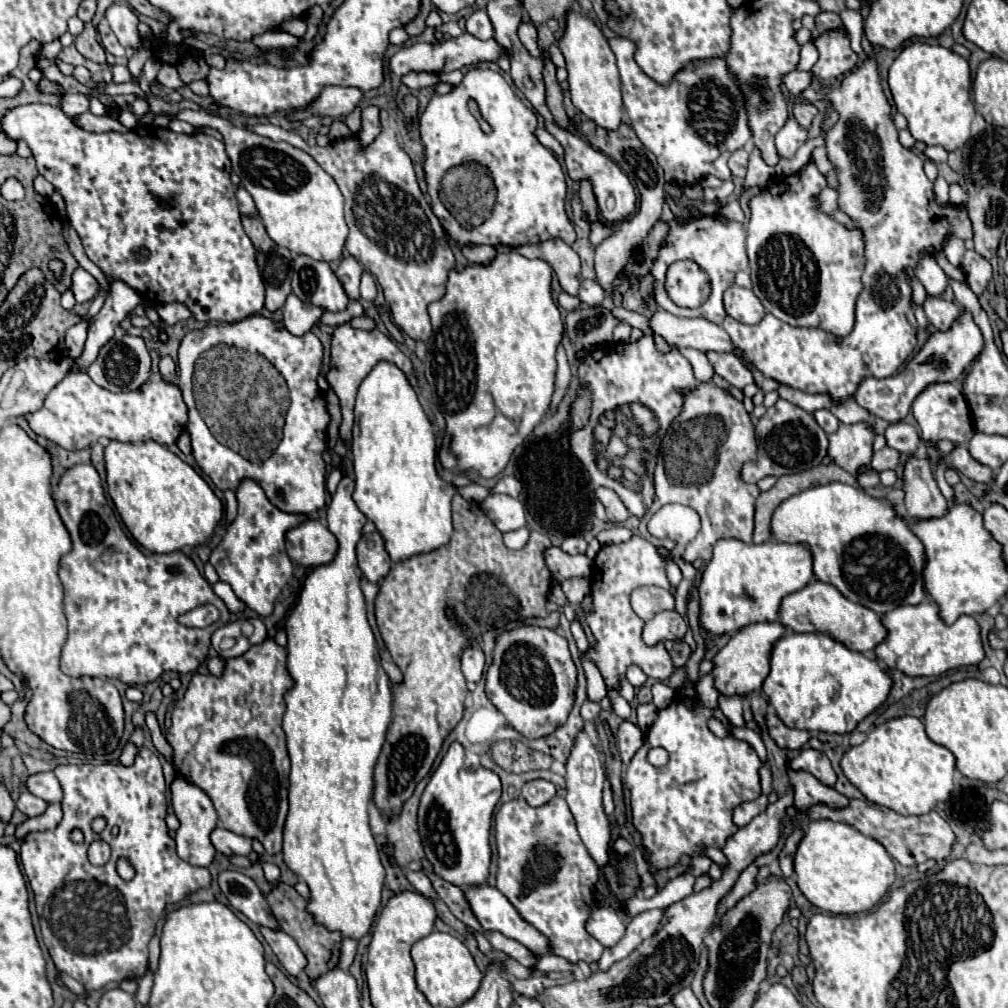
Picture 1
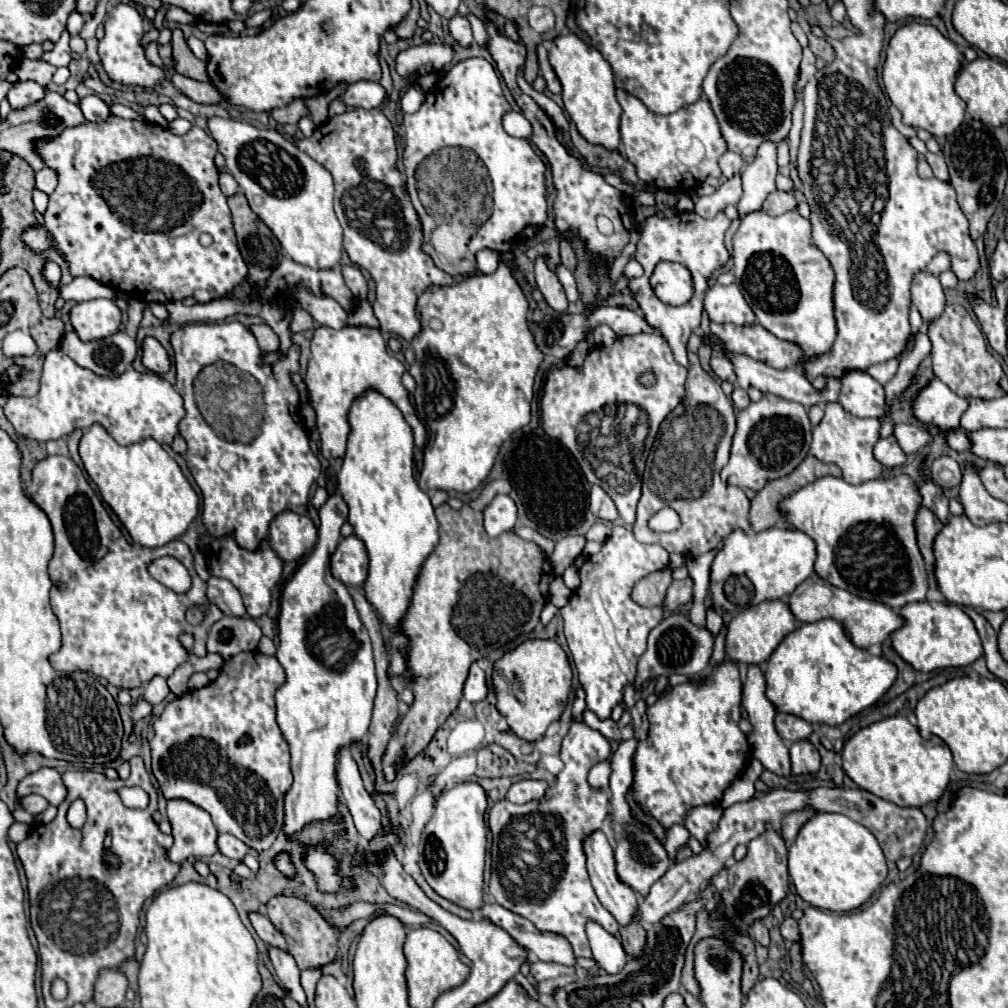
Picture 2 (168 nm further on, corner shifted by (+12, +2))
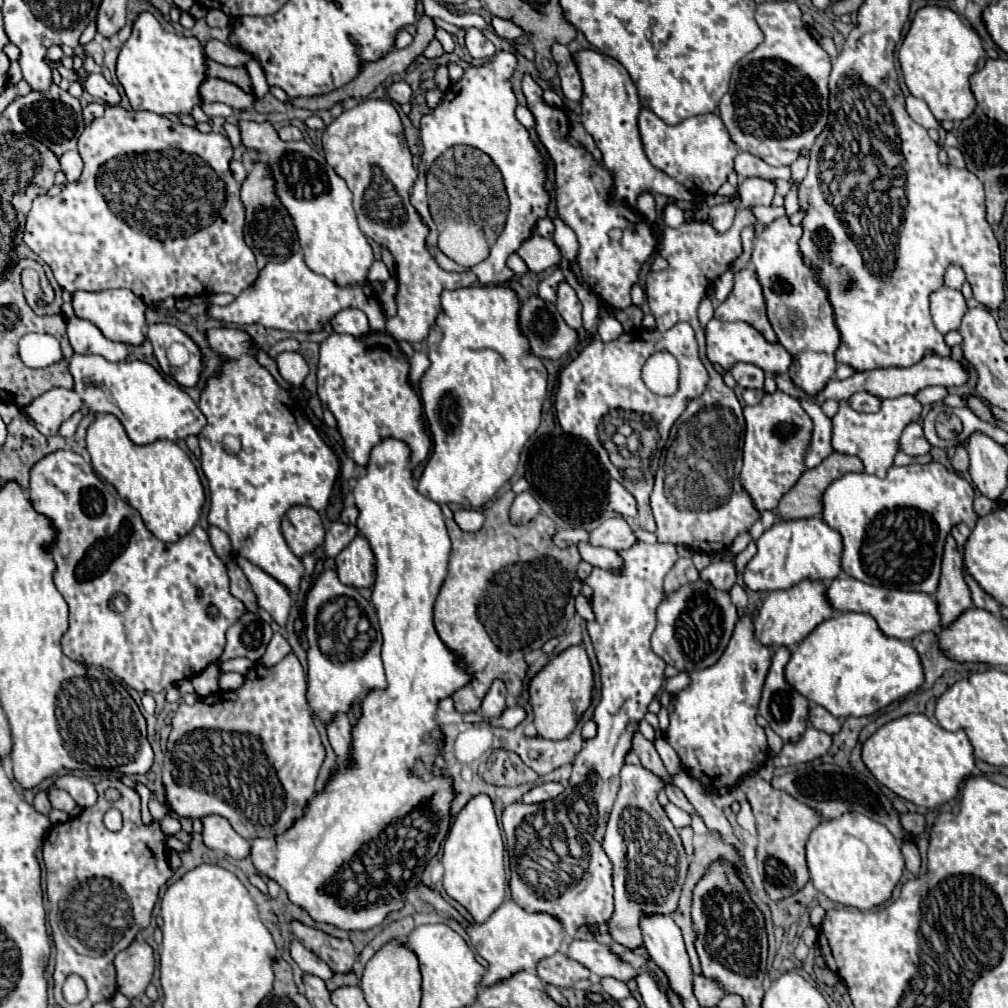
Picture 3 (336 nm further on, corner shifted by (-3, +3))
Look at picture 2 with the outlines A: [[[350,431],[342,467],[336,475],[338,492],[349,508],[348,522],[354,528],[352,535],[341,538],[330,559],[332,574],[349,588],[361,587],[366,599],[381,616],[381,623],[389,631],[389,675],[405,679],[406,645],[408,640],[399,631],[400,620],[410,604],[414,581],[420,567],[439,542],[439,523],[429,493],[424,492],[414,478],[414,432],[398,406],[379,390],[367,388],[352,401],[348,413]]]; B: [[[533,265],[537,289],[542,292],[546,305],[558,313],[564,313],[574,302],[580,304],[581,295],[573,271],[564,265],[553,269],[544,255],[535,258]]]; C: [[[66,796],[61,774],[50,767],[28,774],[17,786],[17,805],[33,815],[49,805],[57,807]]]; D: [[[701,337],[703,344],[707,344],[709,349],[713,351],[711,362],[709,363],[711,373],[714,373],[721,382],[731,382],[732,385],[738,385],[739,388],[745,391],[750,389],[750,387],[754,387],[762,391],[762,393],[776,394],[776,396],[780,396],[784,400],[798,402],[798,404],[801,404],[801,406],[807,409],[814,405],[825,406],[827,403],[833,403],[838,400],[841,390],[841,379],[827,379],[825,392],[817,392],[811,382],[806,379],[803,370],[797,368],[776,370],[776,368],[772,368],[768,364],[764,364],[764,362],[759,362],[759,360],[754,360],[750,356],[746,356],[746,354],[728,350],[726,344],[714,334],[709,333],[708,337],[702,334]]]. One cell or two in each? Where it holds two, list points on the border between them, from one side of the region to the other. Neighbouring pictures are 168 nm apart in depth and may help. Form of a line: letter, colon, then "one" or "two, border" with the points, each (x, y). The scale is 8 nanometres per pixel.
A: two, border (353, 532), (365, 546), (368, 556), (367, 575), (362, 588)
B: two, border (555, 269), (554, 271), (570, 305)
C: two, border (18, 798), (30, 793), (38, 793), (49, 804)
D: two, border (713, 353), (718, 353), (731, 363), (737, 384)

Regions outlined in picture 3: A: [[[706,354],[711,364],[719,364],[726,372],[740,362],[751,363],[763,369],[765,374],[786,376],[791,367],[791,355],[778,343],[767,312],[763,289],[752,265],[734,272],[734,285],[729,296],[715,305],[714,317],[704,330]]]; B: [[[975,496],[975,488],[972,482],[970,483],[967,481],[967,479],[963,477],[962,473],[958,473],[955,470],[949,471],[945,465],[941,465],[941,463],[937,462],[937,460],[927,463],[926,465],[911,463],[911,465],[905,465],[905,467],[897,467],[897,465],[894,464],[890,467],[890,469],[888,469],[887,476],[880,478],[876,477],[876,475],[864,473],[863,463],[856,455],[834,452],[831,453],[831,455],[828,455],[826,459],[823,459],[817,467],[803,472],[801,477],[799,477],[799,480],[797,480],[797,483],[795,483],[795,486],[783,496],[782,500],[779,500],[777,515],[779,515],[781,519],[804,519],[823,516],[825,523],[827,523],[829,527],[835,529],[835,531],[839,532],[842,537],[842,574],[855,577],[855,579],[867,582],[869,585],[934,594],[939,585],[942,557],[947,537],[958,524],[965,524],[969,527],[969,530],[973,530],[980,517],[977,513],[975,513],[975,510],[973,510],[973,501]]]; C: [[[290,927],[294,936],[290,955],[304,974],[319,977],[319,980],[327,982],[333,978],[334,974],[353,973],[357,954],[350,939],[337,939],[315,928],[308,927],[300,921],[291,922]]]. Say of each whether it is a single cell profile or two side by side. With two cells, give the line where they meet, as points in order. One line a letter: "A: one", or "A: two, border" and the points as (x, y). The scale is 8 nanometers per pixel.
A: two, border (714, 316), (723, 321), (744, 321), (768, 342), (777, 342)
B: two, border (863, 472), (846, 472), (822, 493), (822, 515)
C: two, border (294, 938), (314, 952), (334, 973)

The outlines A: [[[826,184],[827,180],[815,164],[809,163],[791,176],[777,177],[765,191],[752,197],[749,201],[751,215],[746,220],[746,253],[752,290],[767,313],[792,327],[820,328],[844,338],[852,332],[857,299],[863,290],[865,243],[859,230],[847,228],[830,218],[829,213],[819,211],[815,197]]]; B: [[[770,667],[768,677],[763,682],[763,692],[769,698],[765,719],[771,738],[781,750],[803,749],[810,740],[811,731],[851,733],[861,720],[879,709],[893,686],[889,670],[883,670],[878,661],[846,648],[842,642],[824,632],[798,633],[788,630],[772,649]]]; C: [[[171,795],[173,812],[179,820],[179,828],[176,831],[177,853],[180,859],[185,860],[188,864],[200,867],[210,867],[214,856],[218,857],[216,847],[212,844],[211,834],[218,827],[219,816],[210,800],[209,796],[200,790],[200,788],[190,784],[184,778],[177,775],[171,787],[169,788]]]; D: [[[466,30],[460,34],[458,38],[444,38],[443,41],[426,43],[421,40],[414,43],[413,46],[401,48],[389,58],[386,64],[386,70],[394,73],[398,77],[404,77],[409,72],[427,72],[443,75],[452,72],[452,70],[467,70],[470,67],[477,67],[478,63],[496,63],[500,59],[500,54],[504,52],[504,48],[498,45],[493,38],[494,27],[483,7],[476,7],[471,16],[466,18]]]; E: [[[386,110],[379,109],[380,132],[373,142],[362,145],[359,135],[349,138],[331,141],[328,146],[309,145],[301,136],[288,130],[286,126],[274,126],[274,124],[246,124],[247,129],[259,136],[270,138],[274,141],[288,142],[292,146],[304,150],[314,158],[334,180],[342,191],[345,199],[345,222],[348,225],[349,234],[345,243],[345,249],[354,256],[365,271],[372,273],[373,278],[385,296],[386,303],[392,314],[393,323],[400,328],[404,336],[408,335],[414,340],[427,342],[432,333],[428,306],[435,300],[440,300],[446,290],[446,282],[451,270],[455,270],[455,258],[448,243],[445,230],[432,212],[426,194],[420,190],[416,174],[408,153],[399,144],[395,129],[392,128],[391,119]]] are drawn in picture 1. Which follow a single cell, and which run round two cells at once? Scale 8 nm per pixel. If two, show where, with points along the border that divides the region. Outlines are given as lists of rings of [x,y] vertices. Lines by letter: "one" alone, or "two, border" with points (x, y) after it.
A: one
B: two, border (769, 705), (790, 727), (808, 729), (810, 731)
C: one
D: two, border (464, 31), (482, 40), (492, 38)
E: one

